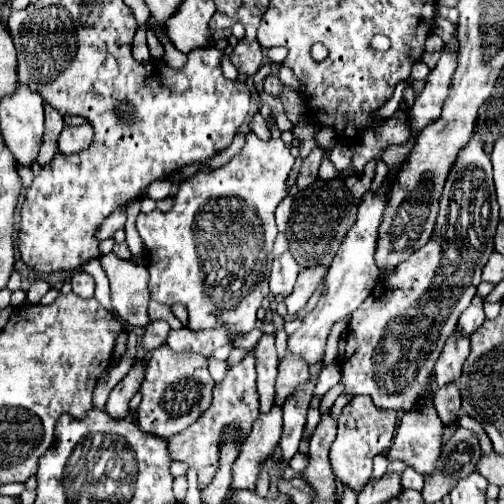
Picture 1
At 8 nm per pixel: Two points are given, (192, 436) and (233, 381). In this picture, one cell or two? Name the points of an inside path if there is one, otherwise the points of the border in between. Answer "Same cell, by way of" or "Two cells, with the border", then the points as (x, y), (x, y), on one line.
Same cell, by way of (210, 435)

